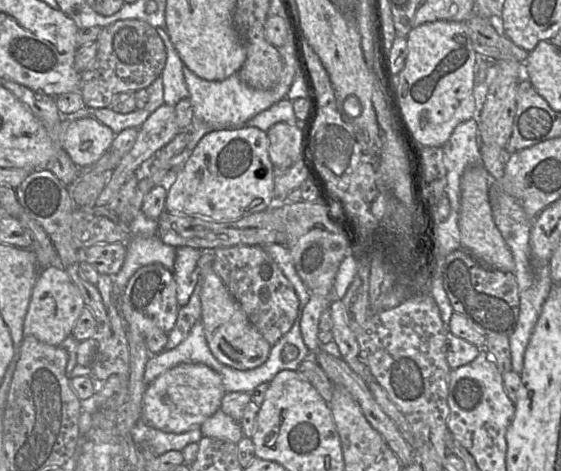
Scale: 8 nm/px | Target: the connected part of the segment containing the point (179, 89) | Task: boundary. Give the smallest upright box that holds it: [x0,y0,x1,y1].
[155,28,189,105]

